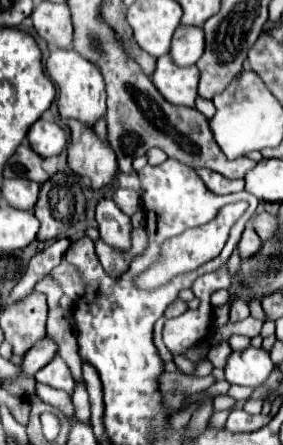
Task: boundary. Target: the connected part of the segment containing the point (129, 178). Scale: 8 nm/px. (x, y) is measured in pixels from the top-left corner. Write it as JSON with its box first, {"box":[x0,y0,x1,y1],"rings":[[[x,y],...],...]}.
{"box":[118,171,140,191],"rings":[[[132,171],[132,173],[118,173],[118,185],[120,187],[126,187],[126,189],[134,189],[134,191],[138,191],[140,189],[140,181],[138,181],[138,175],[136,175],[136,171]]]}

